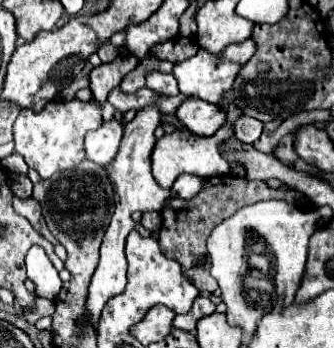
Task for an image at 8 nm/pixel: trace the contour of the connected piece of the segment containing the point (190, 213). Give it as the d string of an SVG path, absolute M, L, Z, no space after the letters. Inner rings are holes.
M215 176L211 180L205 180L205 186L201 188L201 192L197 196L193 196L191 200L179 200L179 198L171 198L165 208L161 210L161 218L163 218L163 226L159 232L159 246L161 252L171 258L177 260L183 266L183 274L195 280L195 286L201 292L215 292L217 280L209 274L209 254L205 248L205 240L211 234L213 226L217 226L217 222L225 220L229 214L233 214L235 210L253 204L257 200L269 200L269 198L279 198L285 200L289 204L301 206L301 210L317 210L315 204L311 204L305 194L297 192L295 188L269 188L265 182L261 180L245 180L245 178L237 178L237 176Z

